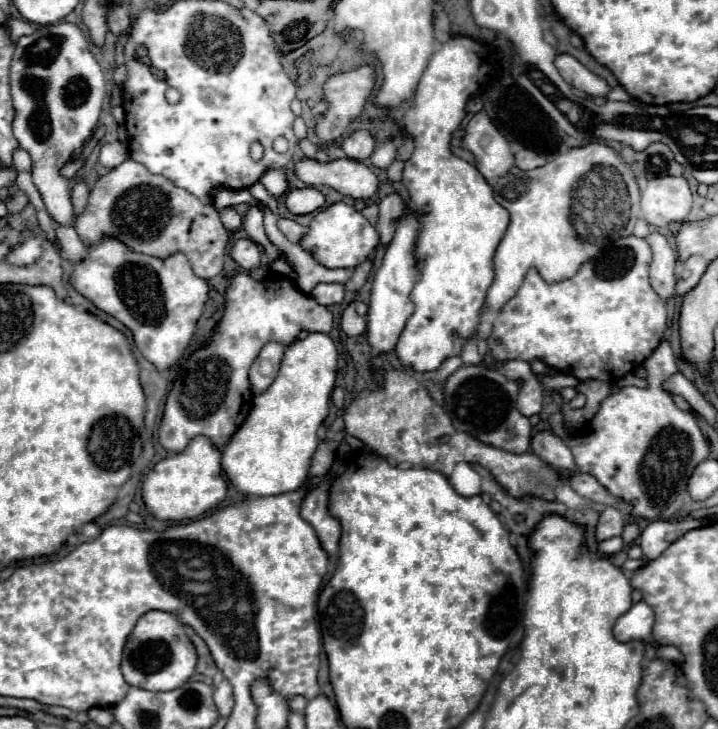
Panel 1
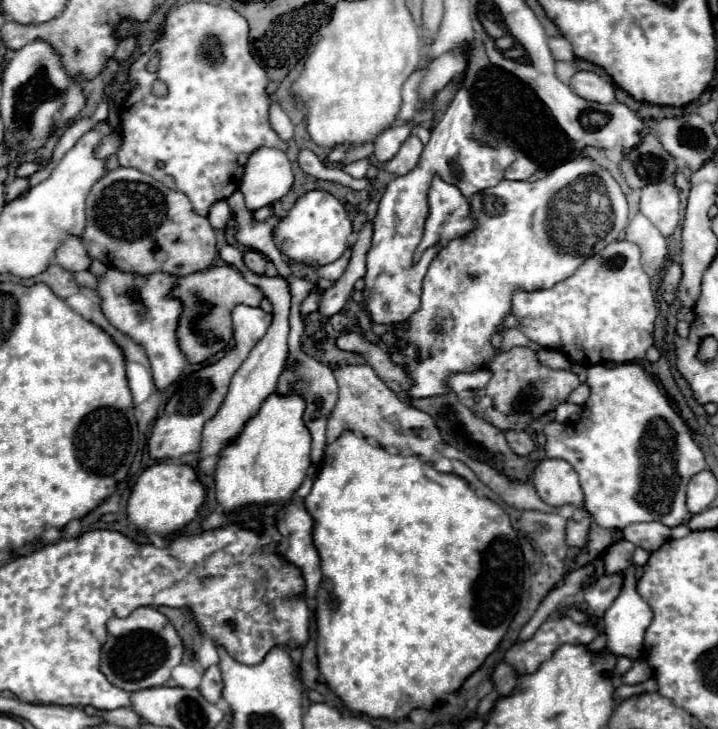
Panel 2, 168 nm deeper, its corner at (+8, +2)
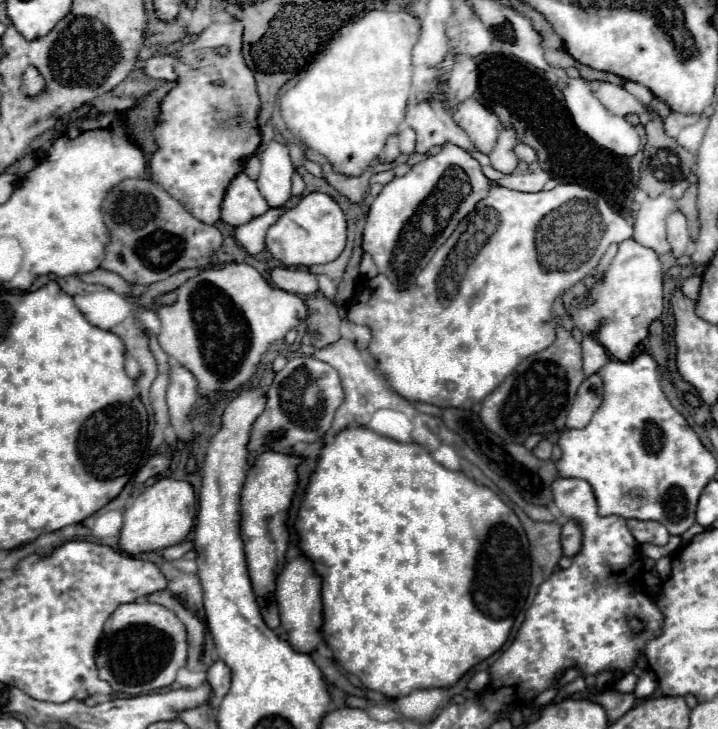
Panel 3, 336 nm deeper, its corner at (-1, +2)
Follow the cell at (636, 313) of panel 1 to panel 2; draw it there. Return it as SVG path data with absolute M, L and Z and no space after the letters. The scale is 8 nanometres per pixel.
M615 240L601 252L583 262L583 266L567 280L555 284L549 290L515 292L513 312L521 324L519 330L531 340L545 348L555 348L565 354L569 362L587 364L623 364L645 358L645 352L653 346L653 328L657 318L655 296L651 292L651 280L643 272L639 246L629 240Z

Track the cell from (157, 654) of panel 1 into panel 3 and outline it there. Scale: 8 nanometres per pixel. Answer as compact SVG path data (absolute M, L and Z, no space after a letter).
M130 602L130 604L120 604L112 616L108 618L104 626L104 636L98 646L98 656L96 656L96 666L100 672L100 678L110 682L114 692L124 694L124 696L140 696L148 694L158 688L166 688L176 680L176 672L180 666L186 664L188 658L188 644L186 644L186 628L178 620L174 612L160 604L152 602Z

